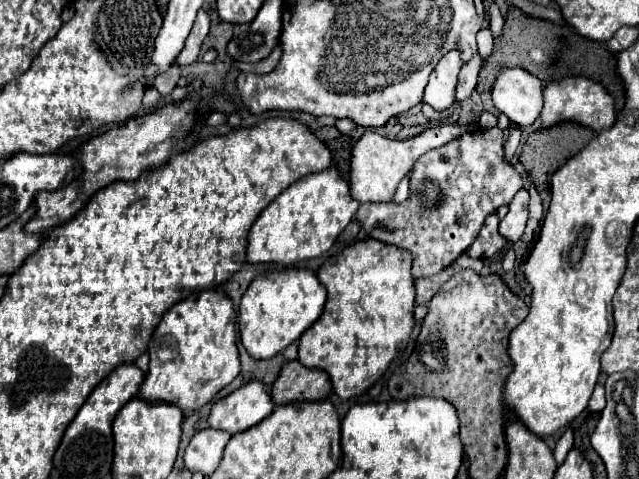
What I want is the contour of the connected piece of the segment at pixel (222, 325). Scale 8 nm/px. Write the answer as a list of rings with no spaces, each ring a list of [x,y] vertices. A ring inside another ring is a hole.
[[[203,291],[189,295],[167,311],[155,329],[153,341],[171,335],[177,343],[177,355],[163,363],[157,359],[155,345],[151,343],[149,371],[137,393],[139,399],[151,403],[169,403],[189,415],[207,405],[225,385],[239,375],[239,355],[235,345],[235,309],[233,303],[217,291]]]

